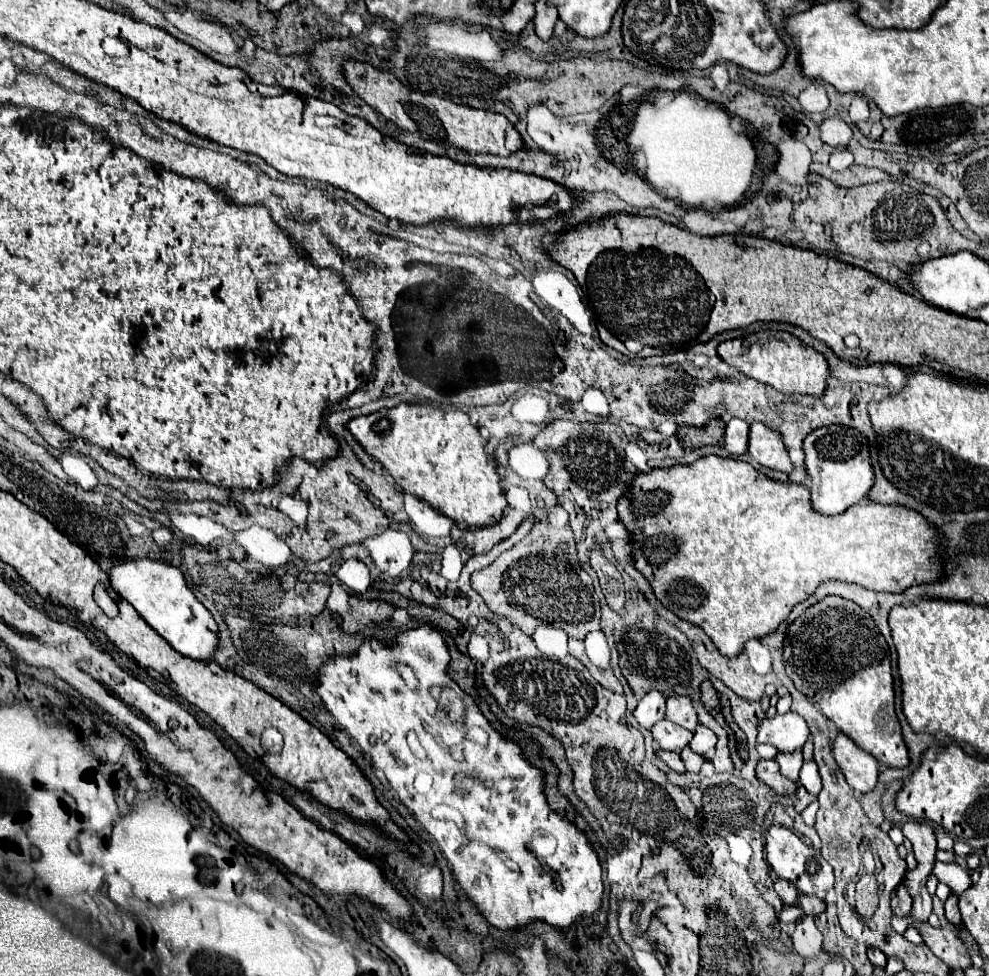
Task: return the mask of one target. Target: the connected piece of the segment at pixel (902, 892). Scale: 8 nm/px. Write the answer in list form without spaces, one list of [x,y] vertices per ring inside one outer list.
[[[900,885],[900,887],[894,891],[894,897],[892,897],[892,909],[894,909],[894,915],[908,915],[910,905],[912,905],[910,893]]]

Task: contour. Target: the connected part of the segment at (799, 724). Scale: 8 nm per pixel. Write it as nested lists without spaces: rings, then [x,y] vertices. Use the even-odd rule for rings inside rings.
[[[794,711],[772,719],[766,717],[758,727],[758,743],[770,743],[778,747],[778,751],[794,751],[804,747],[808,735],[810,731],[806,721]]]

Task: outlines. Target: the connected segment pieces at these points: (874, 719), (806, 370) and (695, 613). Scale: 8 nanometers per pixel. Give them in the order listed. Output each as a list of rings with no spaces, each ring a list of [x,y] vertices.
[[[824,597],[788,627],[784,639],[784,665],[788,677],[794,681],[794,687],[800,689],[812,703],[816,703],[822,713],[834,721],[840,733],[848,735],[860,749],[870,753],[880,763],[888,767],[908,767],[910,757],[902,739],[900,721],[894,711],[890,649],[868,613],[842,597]]]
[[[762,329],[758,333],[748,333],[738,339],[722,341],[718,345],[718,355],[728,365],[736,367],[738,371],[768,383],[770,387],[782,391],[782,393],[800,393],[800,395],[812,395],[822,397],[828,387],[830,367],[822,353],[818,353],[814,347],[804,345],[796,335],[788,331],[776,331],[776,329]]]
[[[708,455],[690,465],[636,475],[630,495],[618,503],[618,515],[632,537],[634,563],[662,605],[702,627],[726,657],[742,653],[748,639],[774,633],[794,605],[806,601],[824,581],[834,579],[894,593],[944,577],[938,551],[944,539],[922,513],[904,505],[880,505],[864,499],[842,515],[822,515],[814,511],[808,487],[774,481],[750,463],[730,457]]]

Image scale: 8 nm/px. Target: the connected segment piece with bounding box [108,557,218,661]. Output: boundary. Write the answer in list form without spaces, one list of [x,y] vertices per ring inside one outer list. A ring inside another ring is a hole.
[[[126,559],[114,563],[108,571],[110,587],[124,597],[142,617],[144,621],[162,635],[176,651],[192,659],[212,661],[216,645],[218,645],[218,627],[212,619],[210,611],[194,597],[188,589],[182,571],[174,565],[154,561],[154,559]]]

